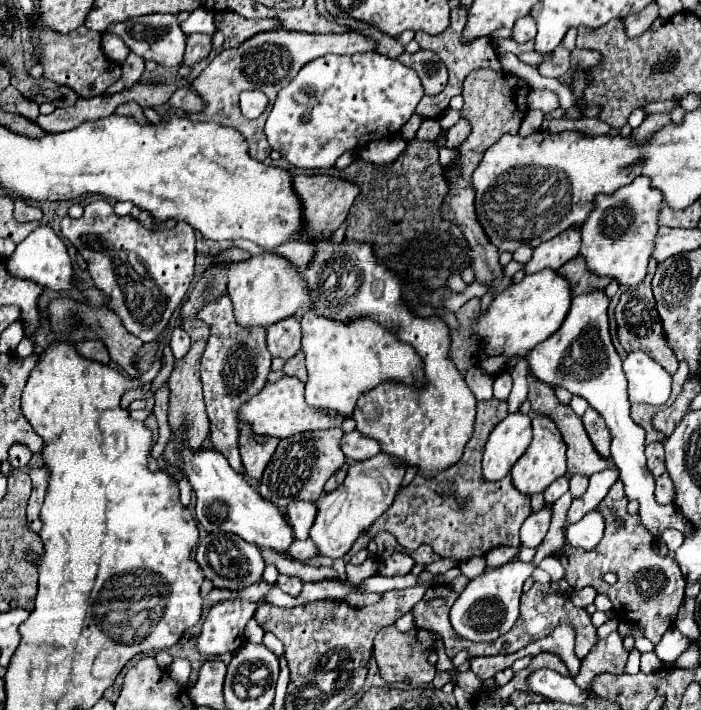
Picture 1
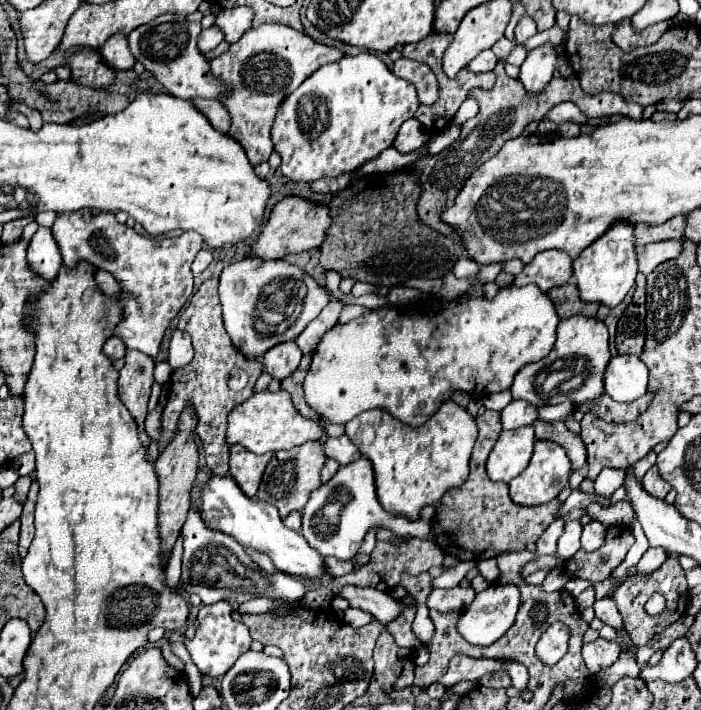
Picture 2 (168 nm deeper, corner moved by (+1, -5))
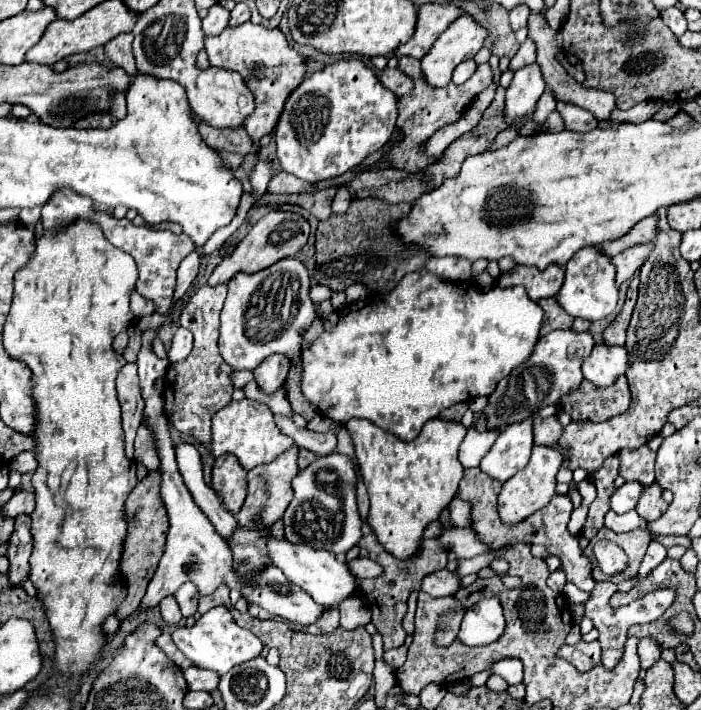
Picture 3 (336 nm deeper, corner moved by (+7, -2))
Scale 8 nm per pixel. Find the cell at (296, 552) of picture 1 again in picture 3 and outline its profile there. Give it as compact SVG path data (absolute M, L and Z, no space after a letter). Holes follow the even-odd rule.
M356 558L356 560L348 562L346 566L348 566L348 570L352 570L352 574L354 574L356 578L374 578L374 576L378 576L380 570L382 570L382 568L380 568L376 562L372 562L370 558Z

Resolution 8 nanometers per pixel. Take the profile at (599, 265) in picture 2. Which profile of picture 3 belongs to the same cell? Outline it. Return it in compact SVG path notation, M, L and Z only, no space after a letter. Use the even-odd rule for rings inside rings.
M588 246L588 250L580 250L580 254L572 256L572 260L566 264L566 280L558 292L558 302L570 316L586 320L606 318L616 308L616 266L612 266L612 258L606 256L600 246Z

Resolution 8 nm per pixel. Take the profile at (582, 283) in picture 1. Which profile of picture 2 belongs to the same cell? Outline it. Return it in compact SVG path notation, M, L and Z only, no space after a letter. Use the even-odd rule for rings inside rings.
M568 283L558 289L550 289L548 297L552 299L560 319L568 319L574 315L594 317L598 311L598 305L582 305L582 301L578 301L578 287L574 283Z

